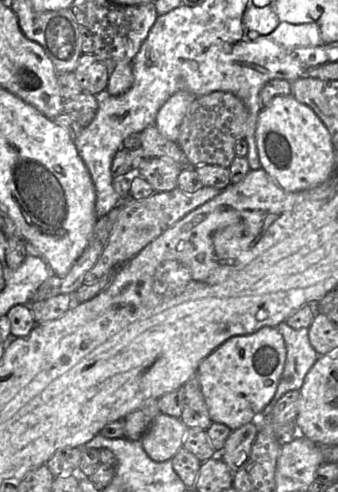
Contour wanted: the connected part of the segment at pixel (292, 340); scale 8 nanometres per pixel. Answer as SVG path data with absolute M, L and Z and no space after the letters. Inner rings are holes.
M285 320L279 323L277 329L285 341L286 361L275 396L262 412L265 417L269 417L276 402L284 394L301 388L306 374L321 356L310 344L309 327L293 329Z

